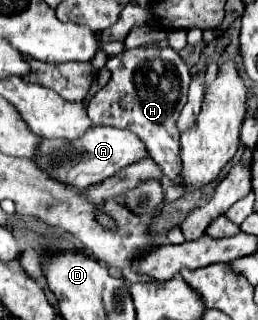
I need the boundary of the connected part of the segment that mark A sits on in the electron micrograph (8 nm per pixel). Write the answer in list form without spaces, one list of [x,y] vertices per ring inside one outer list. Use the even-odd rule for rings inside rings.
[[[91,127],[81,139],[63,141],[63,139],[43,139],[35,157],[35,165],[47,171],[53,179],[67,183],[75,189],[87,189],[91,185],[101,183],[107,177],[113,177],[127,165],[133,165],[145,159],[149,153],[143,147],[141,139],[127,131],[115,127]]]

